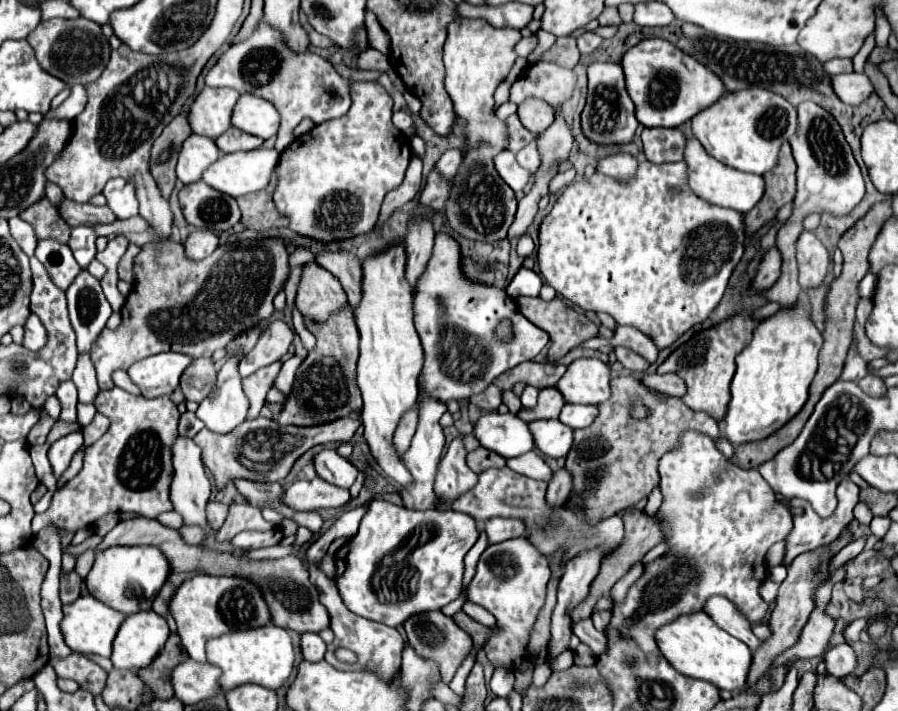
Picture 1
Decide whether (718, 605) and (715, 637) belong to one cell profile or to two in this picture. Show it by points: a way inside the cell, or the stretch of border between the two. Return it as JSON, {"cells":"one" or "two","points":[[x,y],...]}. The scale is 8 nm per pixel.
{"cells":"two","points":[[703,610],[704,613],[707,613],[714,620],[718,627],[727,631],[736,639],[740,639],[740,641],[746,643],[753,650]]}

